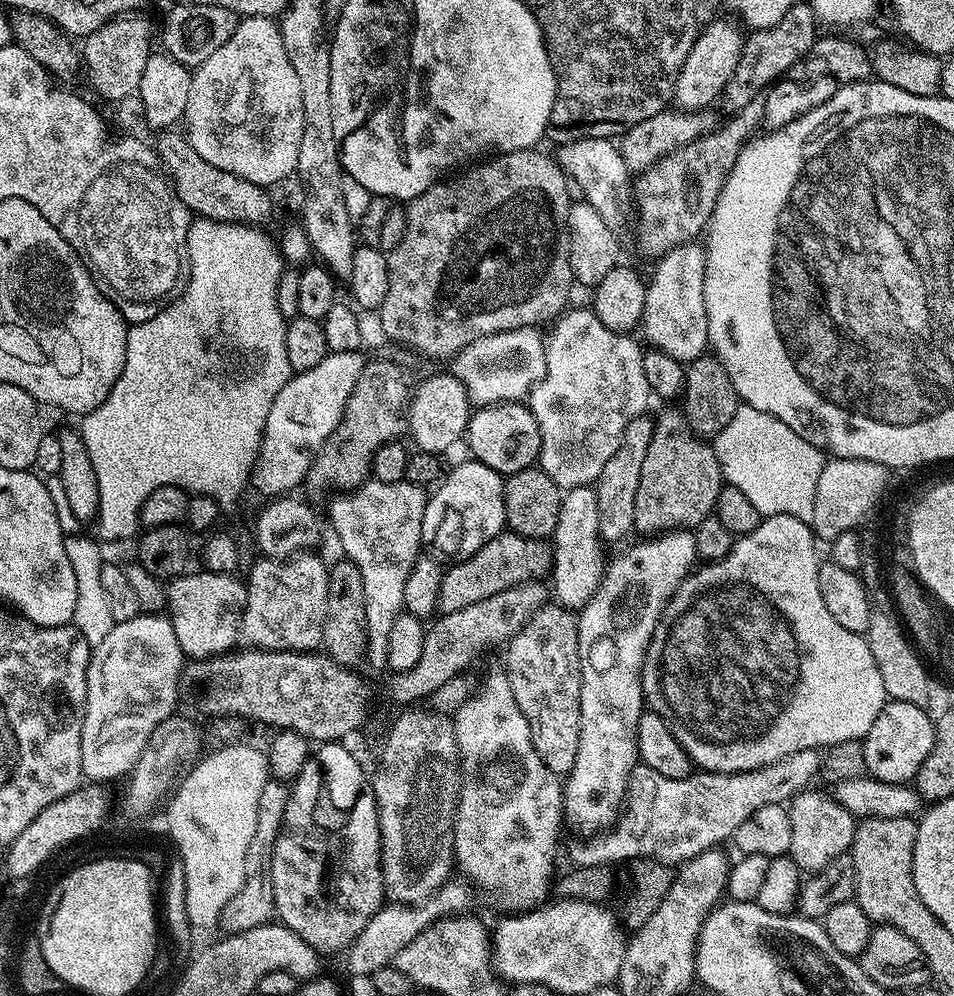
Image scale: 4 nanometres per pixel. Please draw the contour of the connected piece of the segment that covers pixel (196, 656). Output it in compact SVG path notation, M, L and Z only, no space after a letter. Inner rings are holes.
M207 570L189 571L187 574L177 576L167 581L168 607L170 619L174 626L174 634L178 634L178 646L184 651L185 657L193 661L210 660L213 656L223 656L237 647L240 638L240 623L242 614L246 610L248 590L239 575L227 572L210 572Z

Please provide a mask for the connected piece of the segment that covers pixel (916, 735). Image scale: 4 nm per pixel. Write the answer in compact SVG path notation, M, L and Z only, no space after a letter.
M888 700L878 718L874 718L874 726L863 738L864 770L871 779L881 780L887 784L908 784L915 781L922 762L926 762L926 754L930 754L932 743L936 737L936 725L933 717L927 716L924 708L914 706L910 702Z

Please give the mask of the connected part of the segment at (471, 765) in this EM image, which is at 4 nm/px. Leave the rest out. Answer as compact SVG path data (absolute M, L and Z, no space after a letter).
M507 671L492 672L484 680L481 688L477 687L472 695L455 709L456 716L451 717L452 729L456 735L456 754L458 757L458 772L462 779L459 781L460 795L456 798L456 821L452 823L452 854L455 867L460 868L460 872L469 885L481 888L504 914L519 914L531 912L534 908L539 908L541 904L549 899L554 888L554 875L552 871L556 868L556 843L560 840L560 824L565 823L564 818L564 790L562 780L557 773L542 762L538 750L534 750L534 742L530 738L530 726L514 698L514 690L508 681Z

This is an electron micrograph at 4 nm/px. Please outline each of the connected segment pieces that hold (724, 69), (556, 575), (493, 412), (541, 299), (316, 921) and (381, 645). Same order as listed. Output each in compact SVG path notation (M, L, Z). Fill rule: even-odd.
M713 19L712 23L701 32L694 42L690 54L686 54L686 62L676 79L675 103L680 103L681 109L689 112L699 112L707 109L721 97L724 86L734 74L736 63L744 49L745 33L739 27L735 28L728 20Z
M595 487L570 488L563 493L557 526L552 532L550 543L552 545L551 591L563 607L579 610L591 598L594 590L598 590L606 567L606 555L604 556L603 552L605 549L602 547L598 526L598 498Z
M511 400L505 404L486 404L469 415L466 444L471 459L490 466L490 470L508 477L533 467L540 458L540 431L527 403Z
M540 150L501 152L456 175L430 185L426 191L418 194L418 198L407 201L406 234L402 234L402 242L398 242L396 249L387 253L390 286L386 290L386 302L382 302L382 306L378 309L380 328L390 339L397 340L398 343L405 344L406 347L413 348L424 356L433 356L436 360L445 359L444 361L461 352L470 342L483 336L506 330L540 326L543 325L543 320L551 321L569 305L568 295L572 292L572 286L574 287L568 241L562 235L566 228L565 217L568 215L570 205L568 198L570 180L551 155L543 156Z
M328 742L311 753L306 766L296 777L290 788L288 805L286 806L286 818L282 822L282 830L278 834L278 842L274 846L274 858L272 859L272 889L274 890L274 902L276 903L276 916L279 923L285 924L294 934L298 934L306 943L315 948L317 953L340 952L351 948L352 943L366 930L366 922L385 903L384 883L382 882L382 870L380 869L380 827L378 826L378 810L376 799L372 793L369 777L364 776L364 768L356 761L356 756L340 742Z
M405 478L387 484L374 479L367 479L358 488L351 489L341 500L332 504L332 528L340 539L340 548L347 559L358 566L362 574L362 594L366 610L366 630L368 631L367 667L388 668L388 639L394 626L394 618L404 611L404 595L406 594L406 578L410 578L410 570L414 562L422 555L422 518L424 508L428 504L428 496L419 488L419 483Z

